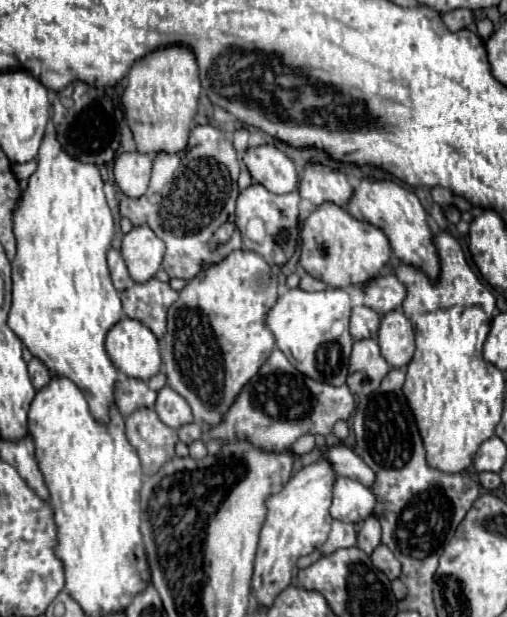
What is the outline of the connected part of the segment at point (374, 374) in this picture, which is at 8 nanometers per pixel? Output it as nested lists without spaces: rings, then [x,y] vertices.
[[[361,339],[353,343],[349,359],[347,387],[355,395],[369,395],[377,391],[379,383],[389,371],[389,363],[383,359],[375,339]]]

